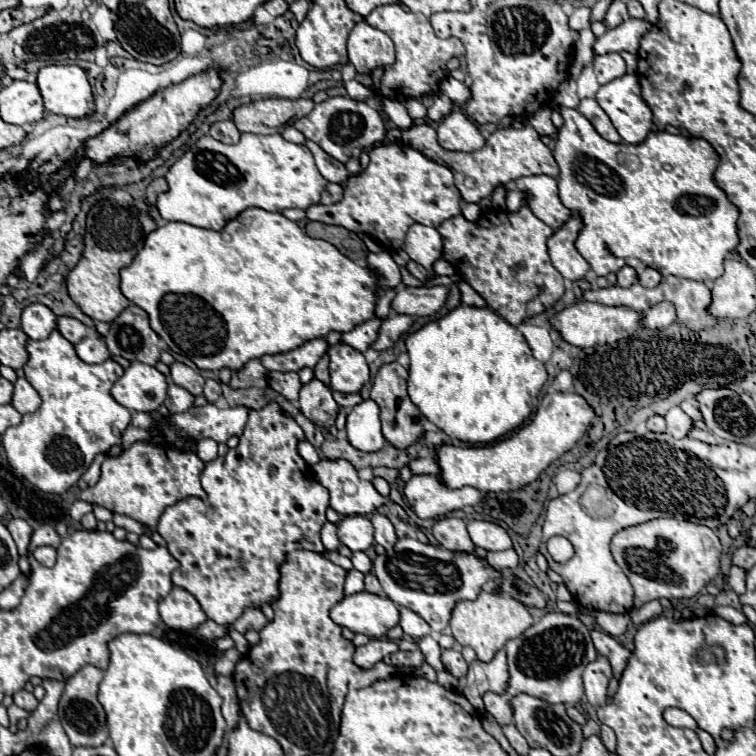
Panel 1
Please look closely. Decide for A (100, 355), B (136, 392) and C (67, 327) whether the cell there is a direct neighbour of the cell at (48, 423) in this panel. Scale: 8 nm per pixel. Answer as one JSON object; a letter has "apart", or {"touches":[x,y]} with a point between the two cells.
{"A":{"touches":[88,362]},"B":{"touches":[113,396]},"C":{"touches":[64,337]}}

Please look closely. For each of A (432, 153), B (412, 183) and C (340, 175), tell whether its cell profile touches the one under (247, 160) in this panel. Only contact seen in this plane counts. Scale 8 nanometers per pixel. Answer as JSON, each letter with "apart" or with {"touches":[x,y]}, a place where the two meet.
{"A":"apart","B":{"touches":[312,204]},"C":{"touches":[315,164]}}

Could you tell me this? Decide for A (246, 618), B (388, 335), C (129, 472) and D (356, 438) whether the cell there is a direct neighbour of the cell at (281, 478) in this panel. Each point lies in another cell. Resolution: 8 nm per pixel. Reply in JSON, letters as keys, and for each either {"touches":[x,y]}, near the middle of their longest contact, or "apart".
{"A":{"touches":[244,610]},"B":"apart","C":{"touches":[176,502]},"D":"apart"}

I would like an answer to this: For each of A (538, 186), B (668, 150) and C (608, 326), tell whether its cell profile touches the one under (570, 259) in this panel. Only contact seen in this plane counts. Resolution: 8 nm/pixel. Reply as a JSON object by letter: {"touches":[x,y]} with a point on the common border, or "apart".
{"A":{"touches":[563,223]},"B":{"touches":[575,239]},"C":"apart"}

